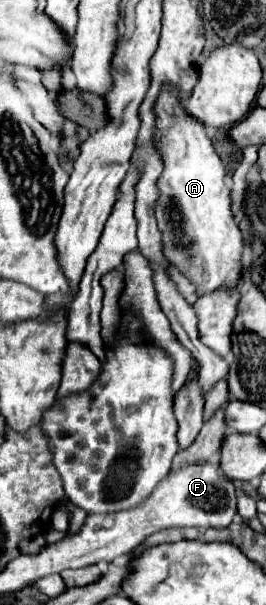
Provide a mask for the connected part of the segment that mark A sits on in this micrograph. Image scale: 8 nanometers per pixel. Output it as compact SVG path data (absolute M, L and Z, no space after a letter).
M165 88L155 102L155 114L159 120L159 148L163 148L163 162L165 170L159 178L159 204L155 206L155 216L159 230L163 232L163 244L167 244L167 256L175 260L175 266L197 286L199 296L211 292L219 286L231 286L239 280L239 272L243 268L243 236L239 226L231 216L231 200L229 200L229 186L225 184L225 166L217 156L211 140L207 138L207 128L197 120L191 120L181 110L175 110L177 104L177 90Z

